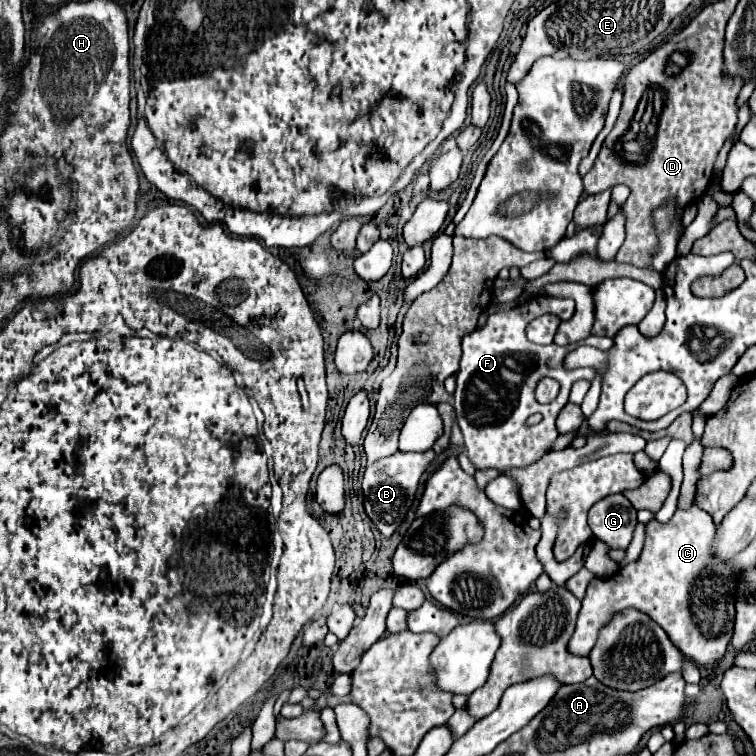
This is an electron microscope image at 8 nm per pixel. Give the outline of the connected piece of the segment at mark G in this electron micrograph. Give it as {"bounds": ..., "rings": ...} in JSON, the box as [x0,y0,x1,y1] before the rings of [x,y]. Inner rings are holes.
{"bounds":[588,493,636,549],"rings":[[[622,493],[608,495],[592,505],[588,525],[594,537],[610,549],[626,549],[634,537],[636,509]]]}

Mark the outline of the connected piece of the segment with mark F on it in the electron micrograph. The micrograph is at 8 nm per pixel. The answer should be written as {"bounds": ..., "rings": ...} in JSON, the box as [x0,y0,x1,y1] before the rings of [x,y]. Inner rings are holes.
{"bounds":[454,295,614,471],"rings":[[[554,295],[532,297],[510,311],[490,315],[484,327],[474,329],[462,339],[462,359],[460,369],[456,373],[454,413],[456,423],[460,425],[464,435],[464,449],[468,449],[468,457],[476,469],[496,467],[498,471],[504,471],[508,467],[524,467],[532,463],[536,457],[542,457],[550,443],[558,437],[556,417],[560,409],[568,403],[572,383],[578,379],[592,381],[596,375],[596,369],[592,367],[578,368],[574,371],[562,369],[564,355],[570,349],[576,349],[578,345],[592,345],[600,351],[608,351],[614,345],[610,337],[596,335],[590,335],[580,343],[570,343],[564,347],[556,343],[534,345],[526,339],[524,329],[532,319],[544,313],[552,313],[568,321],[574,315],[574,299]],[[542,377],[552,377],[560,383],[558,397],[548,405],[540,405],[534,399],[536,383]],[[532,413],[542,413],[544,419],[534,427],[526,427],[524,421]]]}

